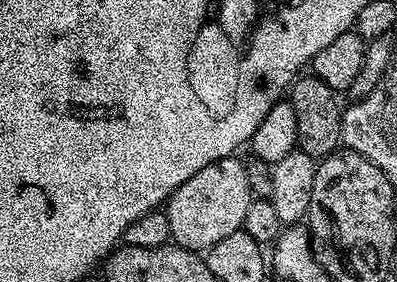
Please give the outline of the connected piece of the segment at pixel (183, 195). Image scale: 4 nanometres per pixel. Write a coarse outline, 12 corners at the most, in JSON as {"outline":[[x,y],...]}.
{"outline":[[218,158],[171,193],[174,245],[205,252],[243,229],[245,165]]}

